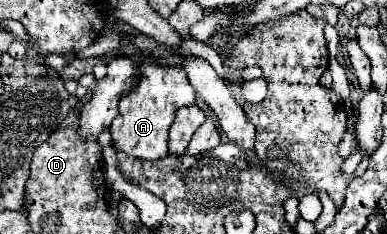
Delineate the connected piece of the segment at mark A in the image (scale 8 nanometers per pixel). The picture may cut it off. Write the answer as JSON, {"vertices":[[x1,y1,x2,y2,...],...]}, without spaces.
{"vertices":[[140,65,144,69,144,77,140,85,122,97,118,107,118,117,110,125,112,145,126,155,156,161,168,155,168,129,174,121,176,109,194,105,194,89,188,83,186,71,180,67,164,67,164,65]]}

